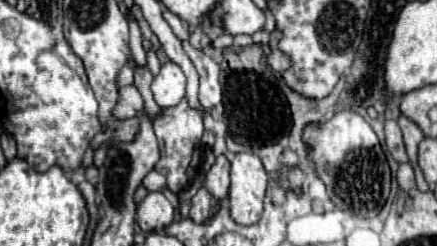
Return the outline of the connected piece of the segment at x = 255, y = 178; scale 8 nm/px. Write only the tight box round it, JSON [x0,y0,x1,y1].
[229,152,267,224]

